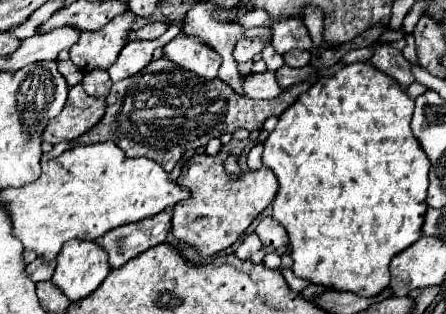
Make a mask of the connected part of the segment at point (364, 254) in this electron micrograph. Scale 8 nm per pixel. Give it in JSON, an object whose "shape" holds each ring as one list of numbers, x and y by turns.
{"shape":[[377,42,373,44,373,56,371,62,355,62,355,64,347,64,343,66,337,74,333,76,323,76,321,80,317,80,305,94,301,94,281,116,279,122,275,126,275,130,269,134,269,138,265,140,265,150,263,150,263,164,273,170,273,174,279,180,279,190,277,196,273,200,273,218,285,226,287,234,289,234,289,246,291,246,291,258,295,260,293,264,293,272,301,278,311,280,313,284,325,284,331,286,335,290,349,290,349,292,357,292,359,296,375,296,377,292,381,292,383,288,389,286,389,262,391,258,405,250,407,246,411,246,413,242,417,242,421,238,421,224,423,224,423,216,427,210,427,202,425,202,425,194,427,194,427,172,429,172,429,158,425,156,425,152,421,150,421,144,417,142,417,138,411,134,409,122,411,122,411,114,413,114,413,100,403,92,403,88,407,88,415,78,411,74,411,66,405,60,403,52,393,48,391,42]]}

